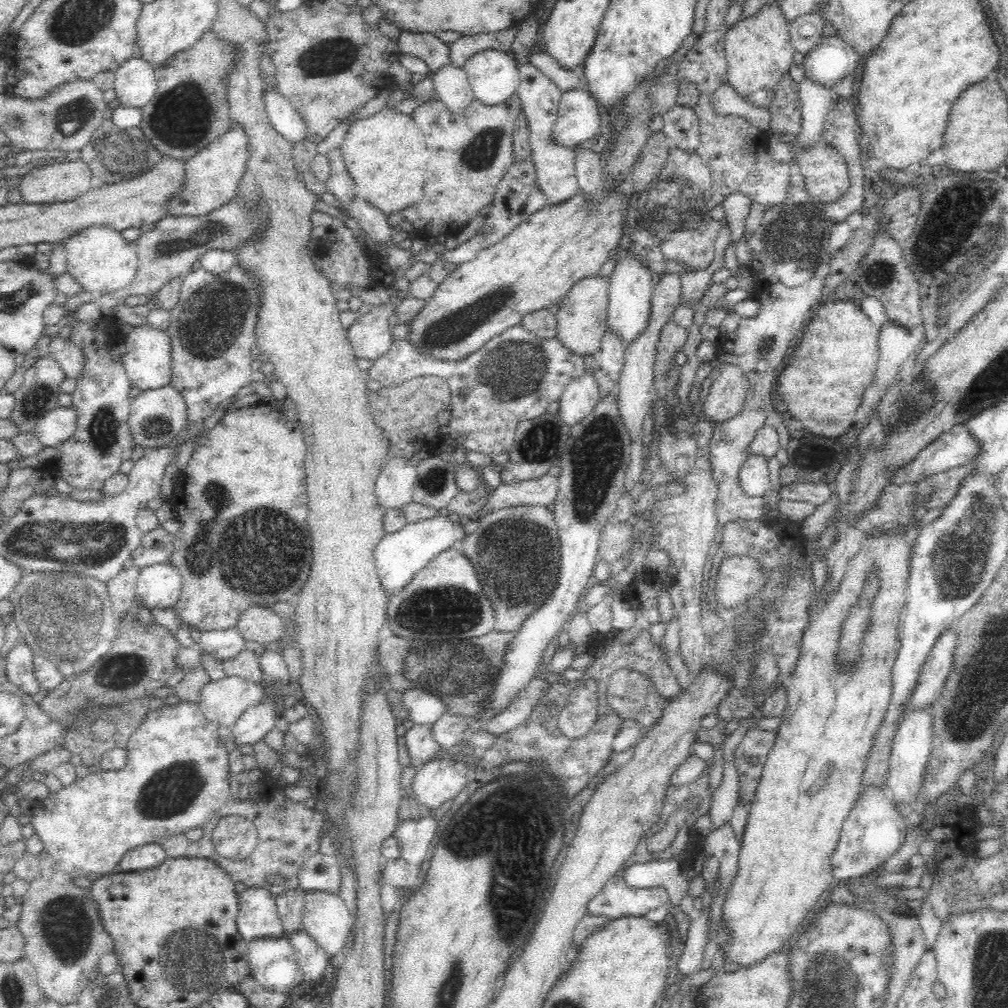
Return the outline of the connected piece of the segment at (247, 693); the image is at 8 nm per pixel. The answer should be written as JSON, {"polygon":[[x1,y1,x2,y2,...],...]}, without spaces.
{"polygon":[[238,676,224,677,202,688,197,705,206,720,231,728,245,710,262,702,265,693,261,683]]}

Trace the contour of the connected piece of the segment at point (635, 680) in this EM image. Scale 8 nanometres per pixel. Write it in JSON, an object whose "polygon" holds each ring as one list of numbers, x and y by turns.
{"polygon":[[619,671,607,681,607,705,622,719,638,721,647,727,658,720,666,698,656,692,647,676,635,671]]}

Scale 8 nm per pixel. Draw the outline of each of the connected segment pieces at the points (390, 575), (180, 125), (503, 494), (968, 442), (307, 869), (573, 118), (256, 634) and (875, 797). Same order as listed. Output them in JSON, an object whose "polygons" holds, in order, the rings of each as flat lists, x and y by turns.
{"polygons":[[[444,511,438,512,432,518,407,523,401,530,385,534,376,546,373,552,376,569,388,594,406,586,416,574,416,570,422,570,432,558,451,547,459,547,461,540,467,536,462,522,458,522,457,517,451,517]],[[209,29,189,50,176,54,165,68,155,70,157,89,154,99,141,109,142,120,139,127,142,126,140,129,146,134,147,143,153,144,161,155,185,161,230,130,226,85,223,79,230,70,231,62,234,62,235,54,232,47,216,39]],[[543,474,538,478,513,483,501,483,492,489,484,510,492,511,507,506,549,506,558,494,558,477]],[[962,423,960,432,948,431,929,443,909,464,910,470,906,469,908,465,898,470,893,482,920,481,928,473,936,474,973,463,982,452,984,443,970,431,968,423]],[[322,853,310,856,298,872,300,888,306,891,324,891,340,894,342,878,340,865,335,855]],[[573,89,563,92,552,130,554,139,566,146,585,146,590,138,600,134,600,108,601,104,590,91]],[[270,605,250,607,235,627,244,635,244,639,258,641,265,647,276,645,286,632,286,618,274,612]],[[873,788,864,792,864,796,860,796,856,806,845,818,838,842,830,855,830,871,834,880,845,881,877,869,898,852,909,829,902,815,896,811,889,794]]]}

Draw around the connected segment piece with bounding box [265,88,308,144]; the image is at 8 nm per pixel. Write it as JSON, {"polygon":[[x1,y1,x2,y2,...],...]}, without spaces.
{"polygon":[[267,88,265,94,265,106,269,121,281,136,293,144,307,140,306,122,282,97,277,88]]}

